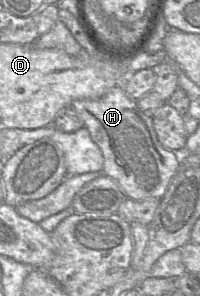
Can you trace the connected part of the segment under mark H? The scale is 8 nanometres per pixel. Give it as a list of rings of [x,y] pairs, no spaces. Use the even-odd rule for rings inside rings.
[[[123,81],[100,98],[75,100],[70,106],[79,114],[84,122],[84,127],[87,128],[92,140],[102,152],[104,157],[103,174],[118,184],[126,198],[133,200],[161,199],[172,177],[181,166],[181,157],[178,153],[161,145],[153,127],[152,117],[142,112],[137,106],[137,100],[126,94],[123,89]]]

